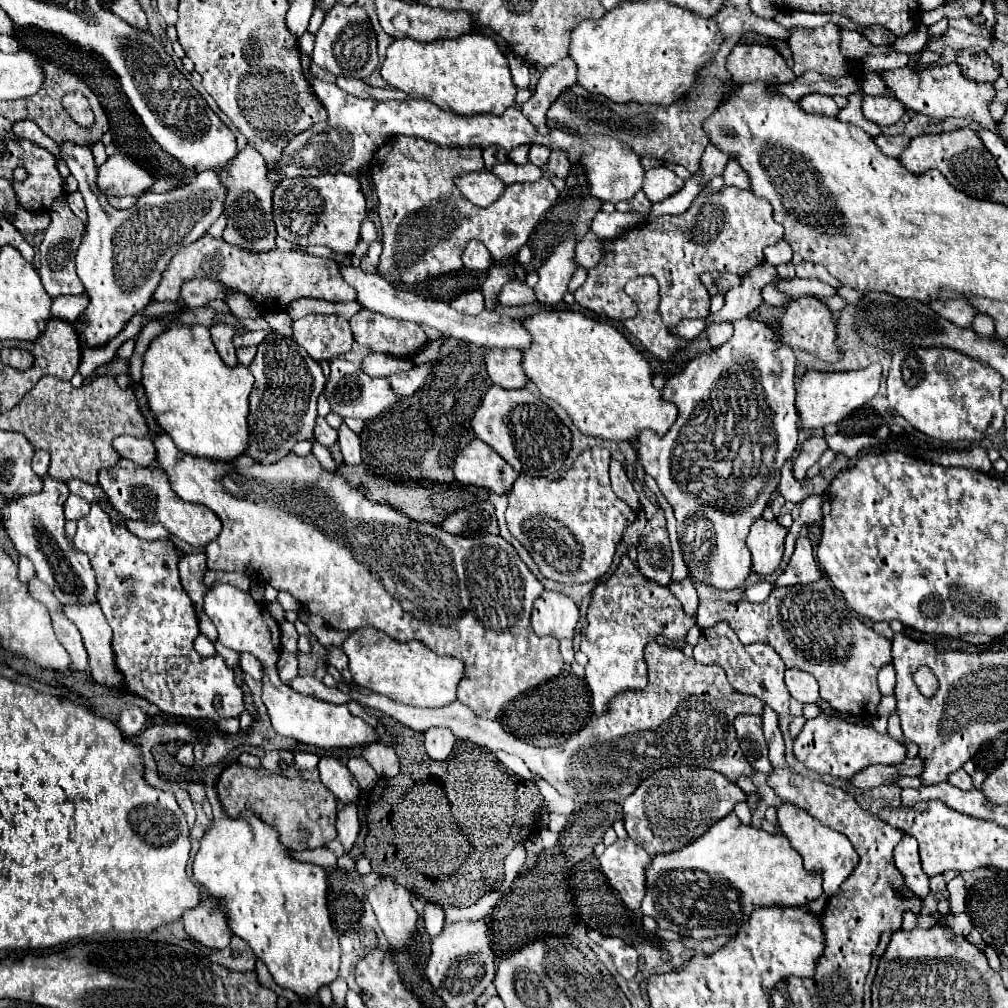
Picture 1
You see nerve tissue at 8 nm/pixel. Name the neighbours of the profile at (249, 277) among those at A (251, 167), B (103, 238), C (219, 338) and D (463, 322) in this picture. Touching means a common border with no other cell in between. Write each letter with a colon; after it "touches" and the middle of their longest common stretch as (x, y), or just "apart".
A: touches (246, 249)
B: touches (170, 260)
C: apart
D: touches (346, 281)

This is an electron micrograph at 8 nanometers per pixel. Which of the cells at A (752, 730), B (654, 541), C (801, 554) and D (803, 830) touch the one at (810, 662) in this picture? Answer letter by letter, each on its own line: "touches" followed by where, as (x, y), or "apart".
A: apart
B: apart
C: touches (799, 584)
D: apart

